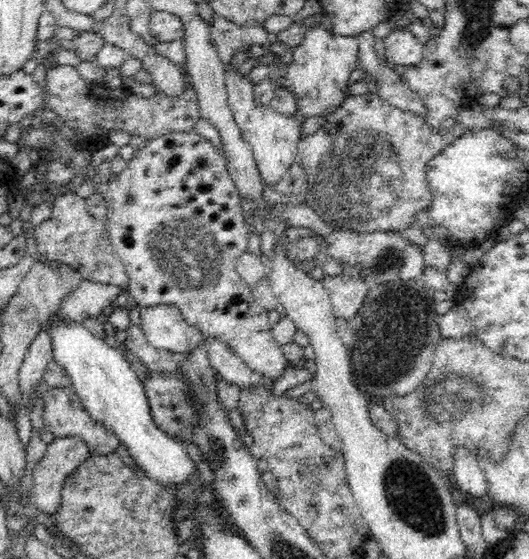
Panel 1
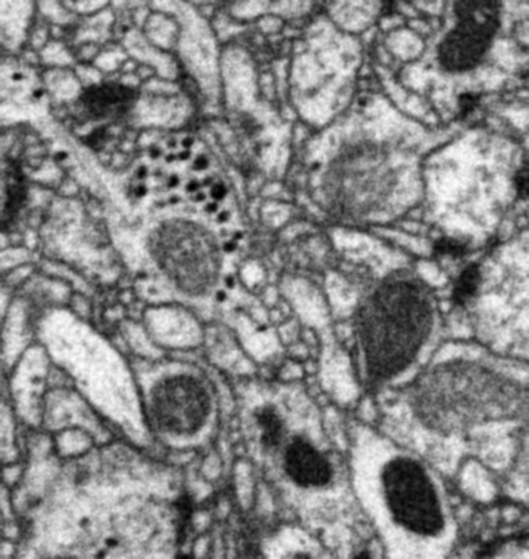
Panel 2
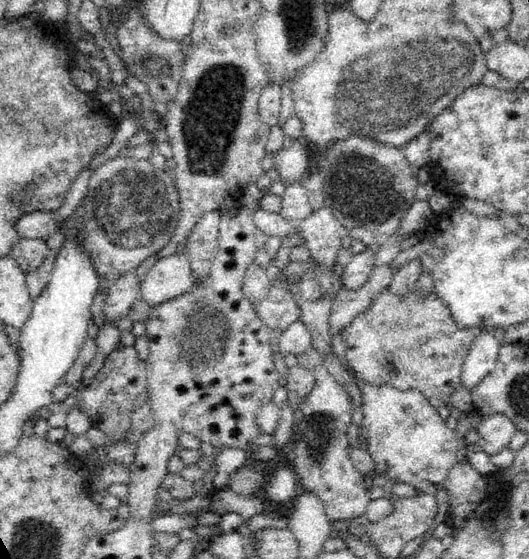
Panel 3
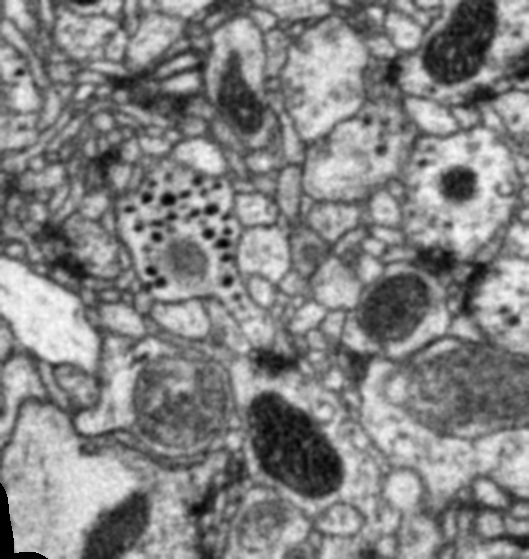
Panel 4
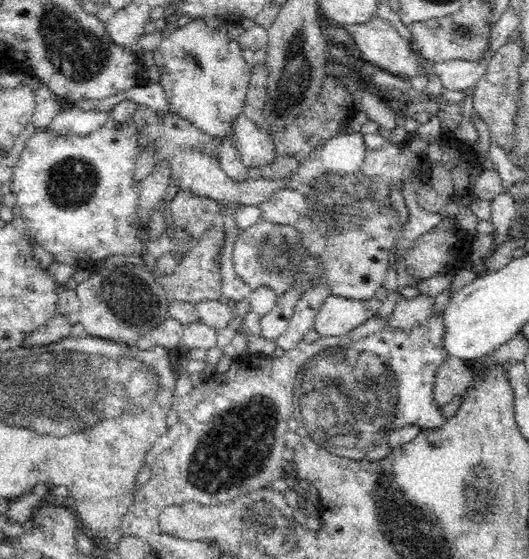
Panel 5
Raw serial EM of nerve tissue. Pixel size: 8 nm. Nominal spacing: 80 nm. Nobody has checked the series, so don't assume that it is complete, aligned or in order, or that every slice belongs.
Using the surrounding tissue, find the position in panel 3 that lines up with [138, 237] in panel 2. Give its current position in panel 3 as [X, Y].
[169, 374]

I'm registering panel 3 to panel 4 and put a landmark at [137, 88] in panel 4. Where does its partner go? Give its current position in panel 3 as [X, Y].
[234, 508]

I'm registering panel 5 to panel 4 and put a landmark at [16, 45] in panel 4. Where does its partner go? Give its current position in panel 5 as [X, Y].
[512, 45]

